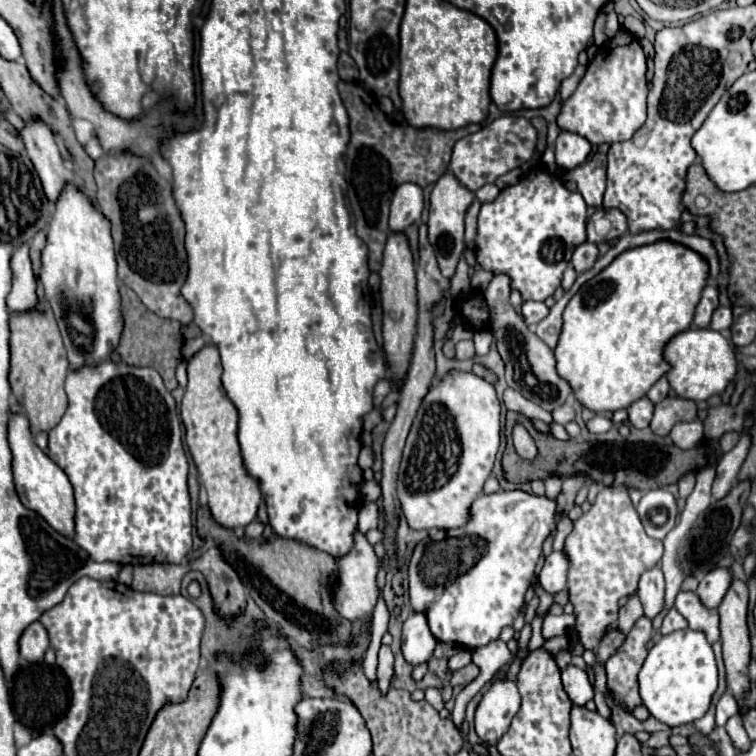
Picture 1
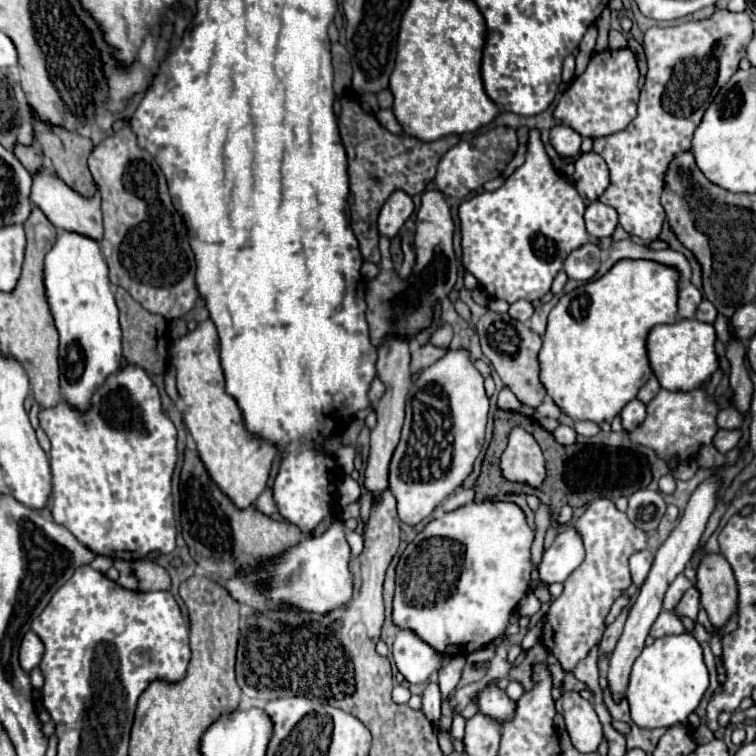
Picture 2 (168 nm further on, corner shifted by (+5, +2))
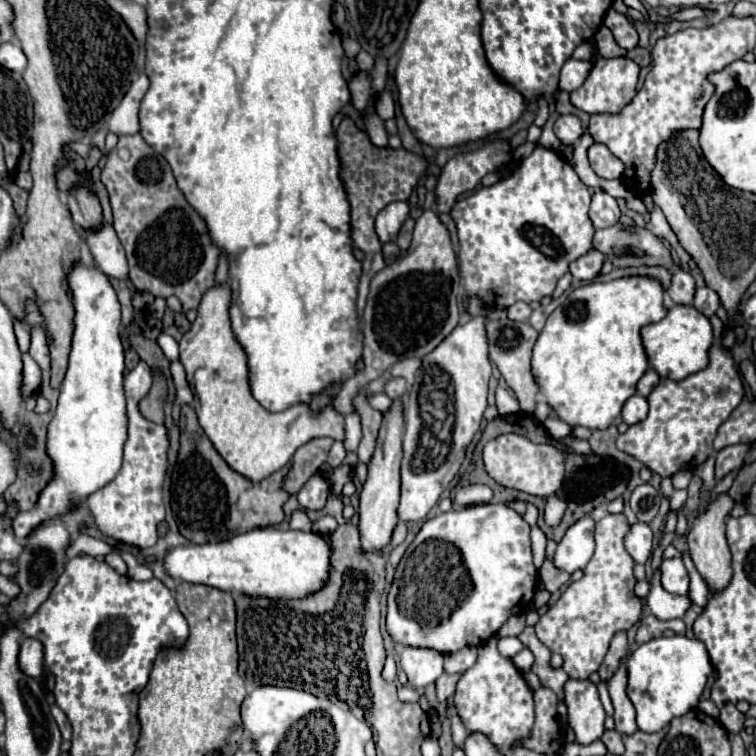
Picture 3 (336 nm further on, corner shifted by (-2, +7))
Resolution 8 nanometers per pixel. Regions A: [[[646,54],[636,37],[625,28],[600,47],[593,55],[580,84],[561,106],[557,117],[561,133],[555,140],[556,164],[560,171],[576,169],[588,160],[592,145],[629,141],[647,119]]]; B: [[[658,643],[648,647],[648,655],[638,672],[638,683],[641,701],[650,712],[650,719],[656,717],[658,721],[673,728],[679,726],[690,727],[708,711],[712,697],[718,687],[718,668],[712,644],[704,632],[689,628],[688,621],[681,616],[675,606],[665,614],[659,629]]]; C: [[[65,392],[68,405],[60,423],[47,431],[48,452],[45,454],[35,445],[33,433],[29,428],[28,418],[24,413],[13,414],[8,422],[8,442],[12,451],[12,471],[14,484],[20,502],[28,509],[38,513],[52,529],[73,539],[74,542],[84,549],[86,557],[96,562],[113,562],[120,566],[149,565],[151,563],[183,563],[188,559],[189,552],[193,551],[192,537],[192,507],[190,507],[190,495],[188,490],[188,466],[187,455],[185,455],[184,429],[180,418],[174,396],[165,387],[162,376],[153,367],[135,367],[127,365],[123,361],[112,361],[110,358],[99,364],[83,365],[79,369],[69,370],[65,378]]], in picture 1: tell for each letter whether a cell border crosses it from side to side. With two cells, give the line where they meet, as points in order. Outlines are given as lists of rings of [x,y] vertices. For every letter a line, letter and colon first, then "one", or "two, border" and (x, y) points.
A: two, border (562, 130), (575, 132), (592, 144)
B: two, border (688, 628), (673, 630), (668, 634), (660, 636)
C: two, border (47, 453), (47, 456), (65, 474), (73, 489), (75, 500), (75, 532), (73, 538)

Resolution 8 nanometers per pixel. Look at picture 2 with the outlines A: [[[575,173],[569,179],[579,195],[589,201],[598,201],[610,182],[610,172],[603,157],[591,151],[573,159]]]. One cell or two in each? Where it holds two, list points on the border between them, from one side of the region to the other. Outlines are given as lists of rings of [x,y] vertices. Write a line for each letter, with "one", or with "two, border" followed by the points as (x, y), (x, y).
A: one

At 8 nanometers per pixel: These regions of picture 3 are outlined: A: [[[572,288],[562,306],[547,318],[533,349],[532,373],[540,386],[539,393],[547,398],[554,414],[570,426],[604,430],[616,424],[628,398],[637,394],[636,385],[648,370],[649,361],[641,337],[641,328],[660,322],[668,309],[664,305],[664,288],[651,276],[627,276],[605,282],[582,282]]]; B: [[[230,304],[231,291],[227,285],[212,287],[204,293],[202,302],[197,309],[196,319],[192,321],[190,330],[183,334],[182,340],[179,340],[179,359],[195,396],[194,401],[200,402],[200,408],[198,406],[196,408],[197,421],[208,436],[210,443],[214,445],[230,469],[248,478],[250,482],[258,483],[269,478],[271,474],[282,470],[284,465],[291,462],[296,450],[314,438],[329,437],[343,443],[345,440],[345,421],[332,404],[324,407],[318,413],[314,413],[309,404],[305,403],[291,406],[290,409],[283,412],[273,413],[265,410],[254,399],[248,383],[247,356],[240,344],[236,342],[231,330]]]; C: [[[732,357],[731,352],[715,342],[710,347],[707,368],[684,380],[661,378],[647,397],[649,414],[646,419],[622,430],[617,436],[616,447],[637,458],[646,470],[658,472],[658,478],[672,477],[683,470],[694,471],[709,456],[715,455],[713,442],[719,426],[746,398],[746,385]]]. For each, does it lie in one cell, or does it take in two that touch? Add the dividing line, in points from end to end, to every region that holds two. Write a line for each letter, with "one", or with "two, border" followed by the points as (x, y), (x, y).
A: one
B: one
C: one

